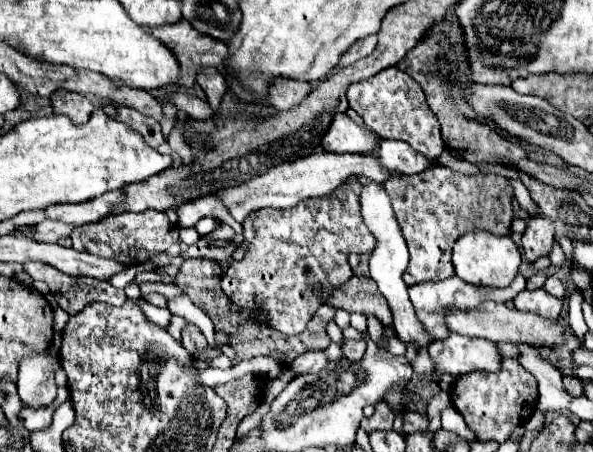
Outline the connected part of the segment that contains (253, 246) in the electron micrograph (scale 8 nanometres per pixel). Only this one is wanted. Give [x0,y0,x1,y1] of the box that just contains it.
[221,178,377,334]

